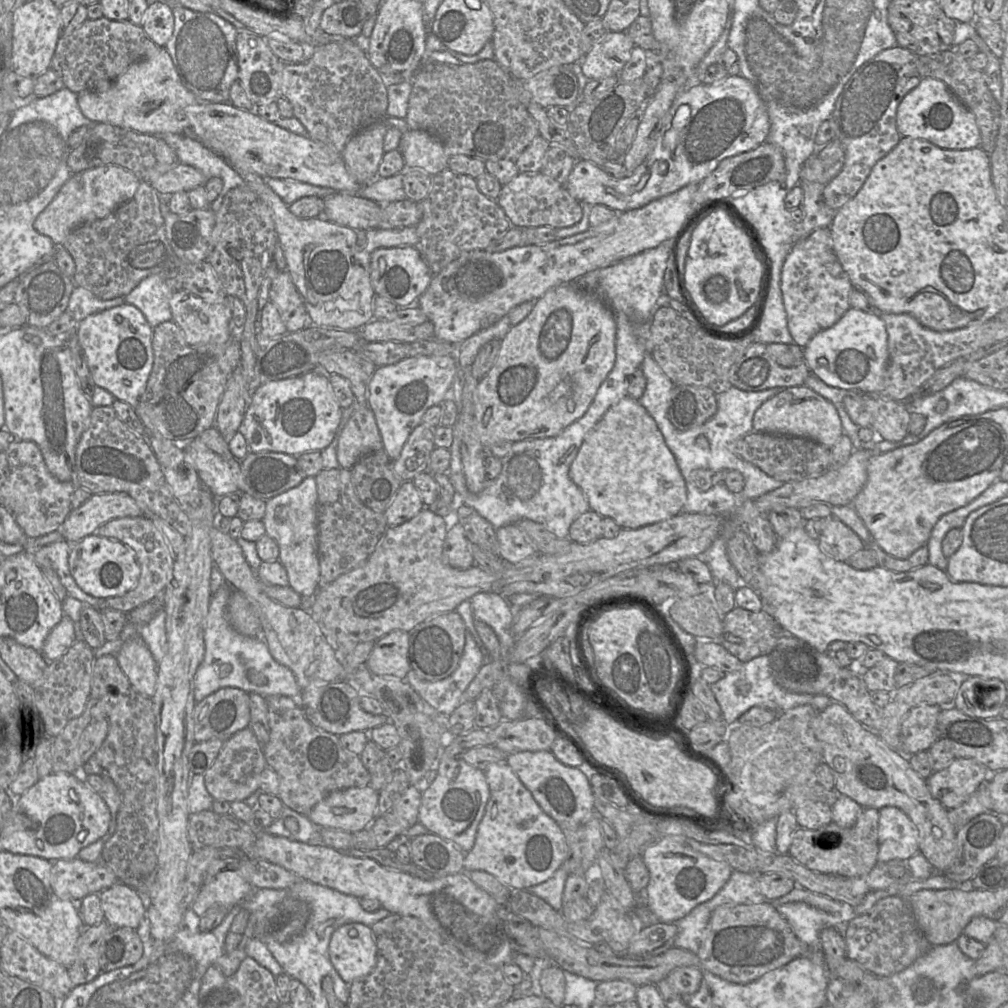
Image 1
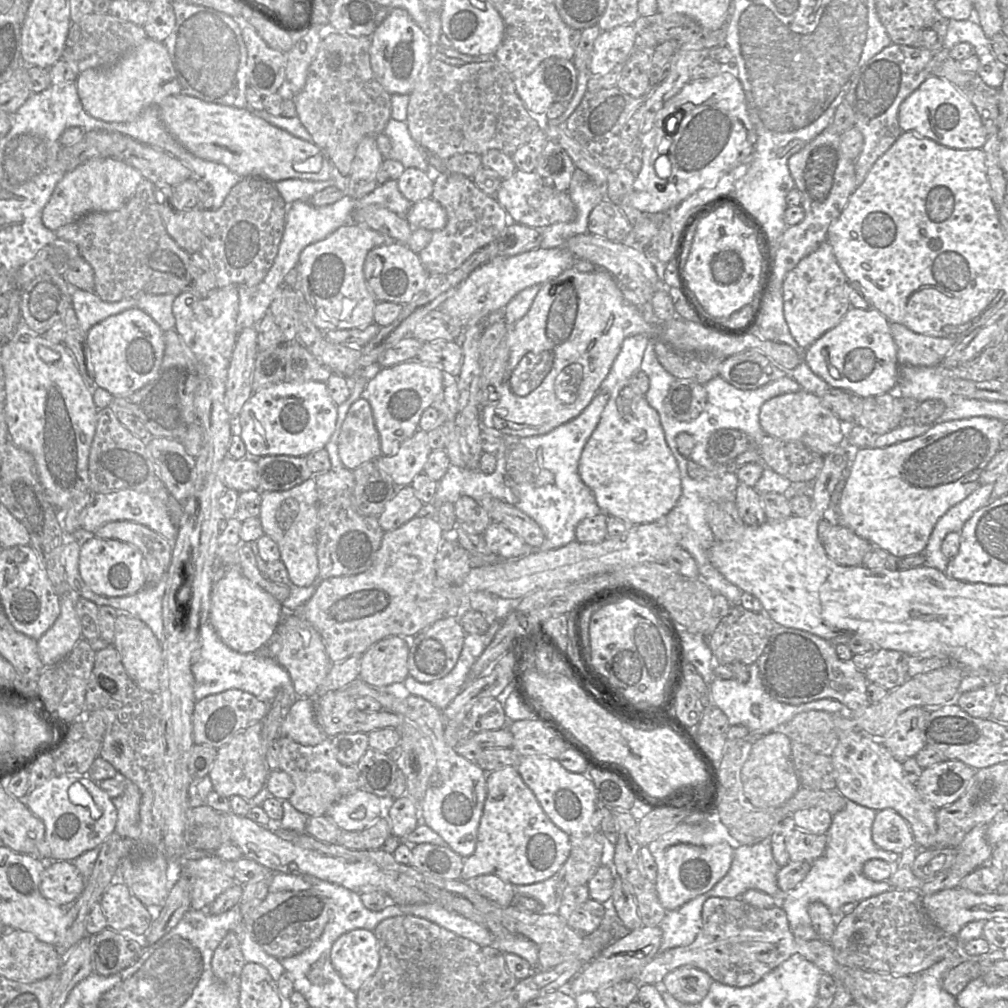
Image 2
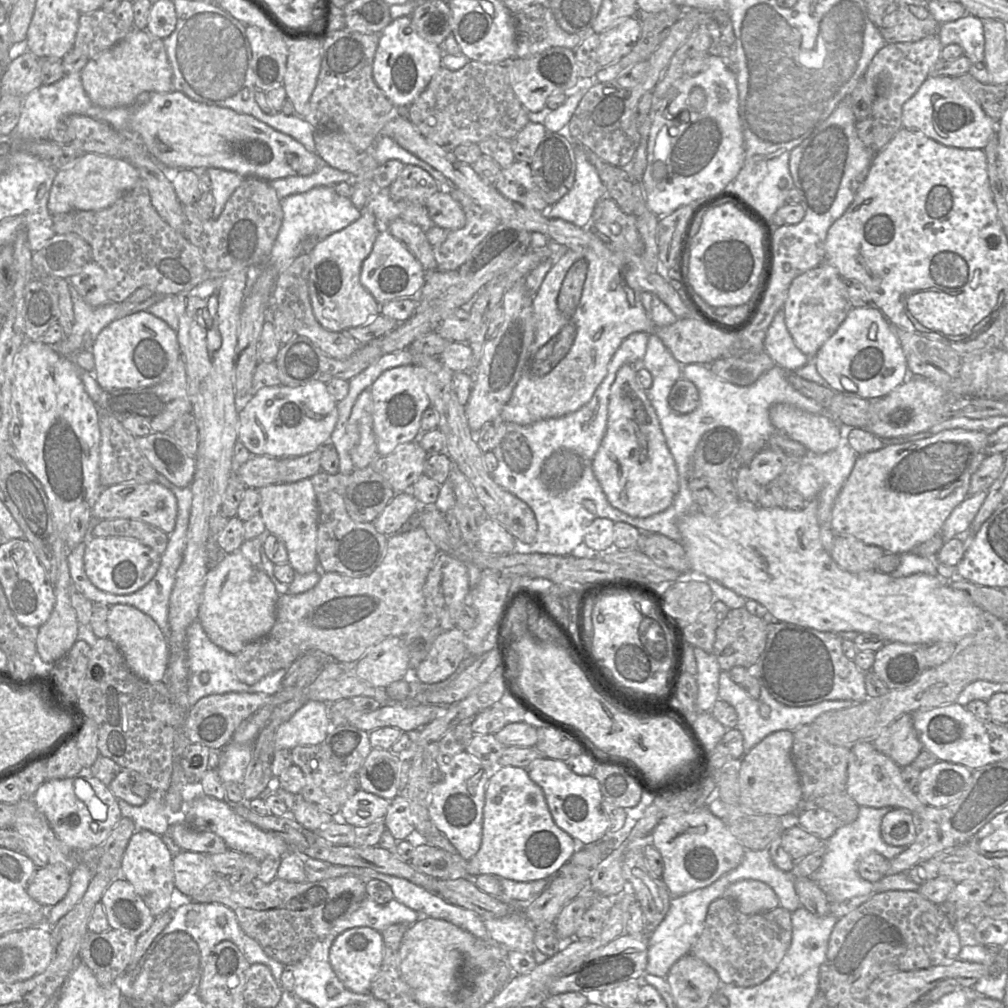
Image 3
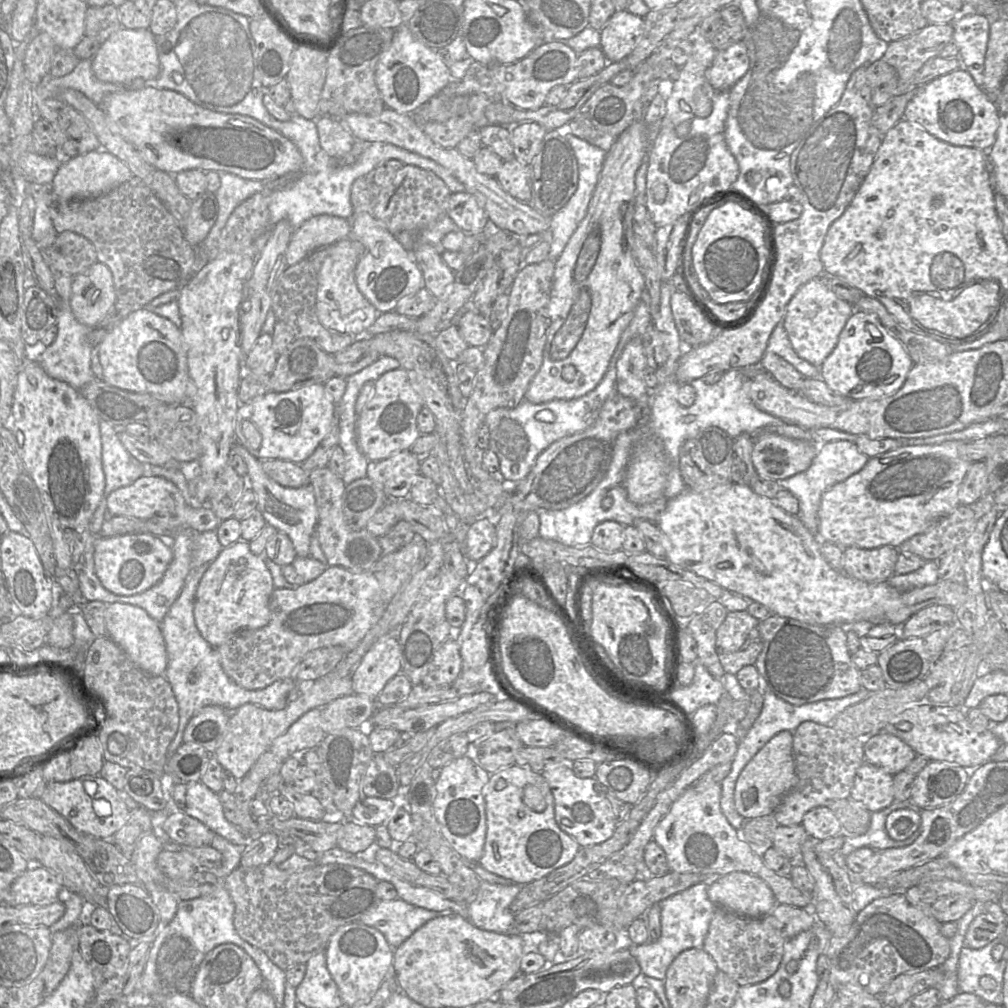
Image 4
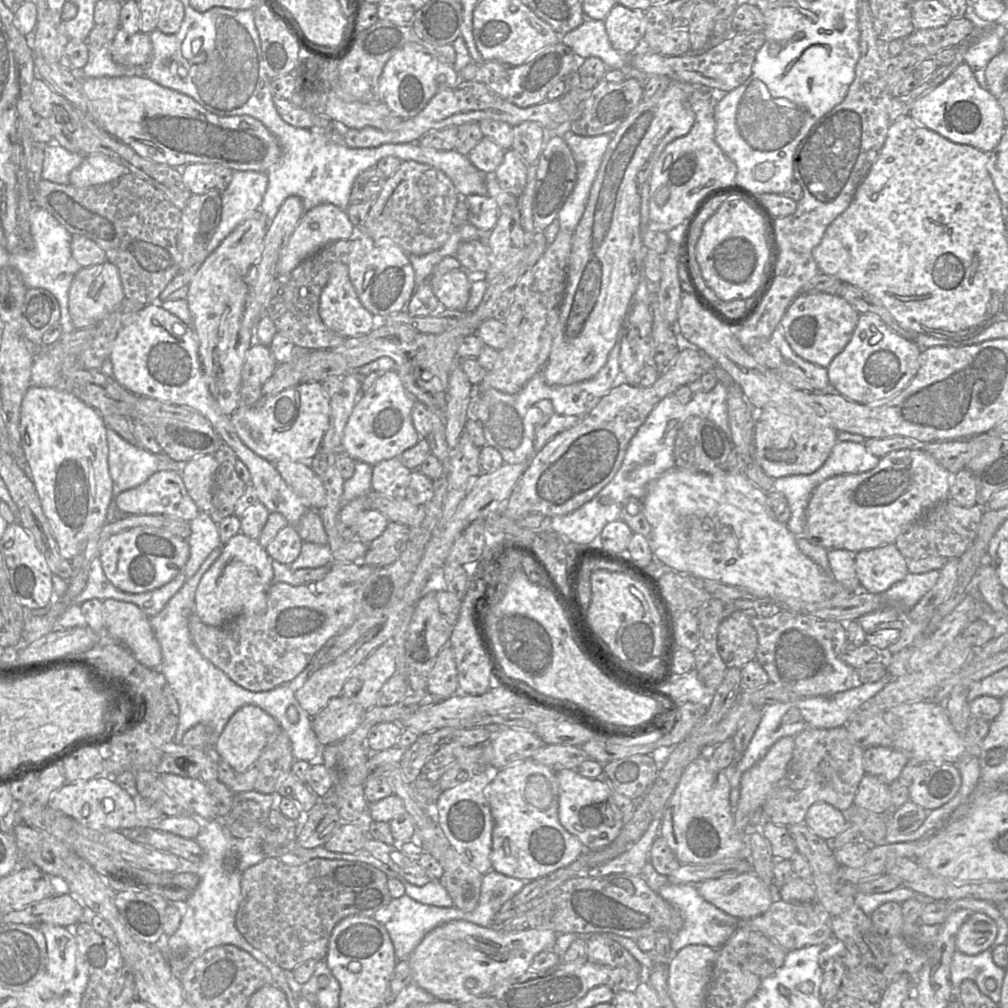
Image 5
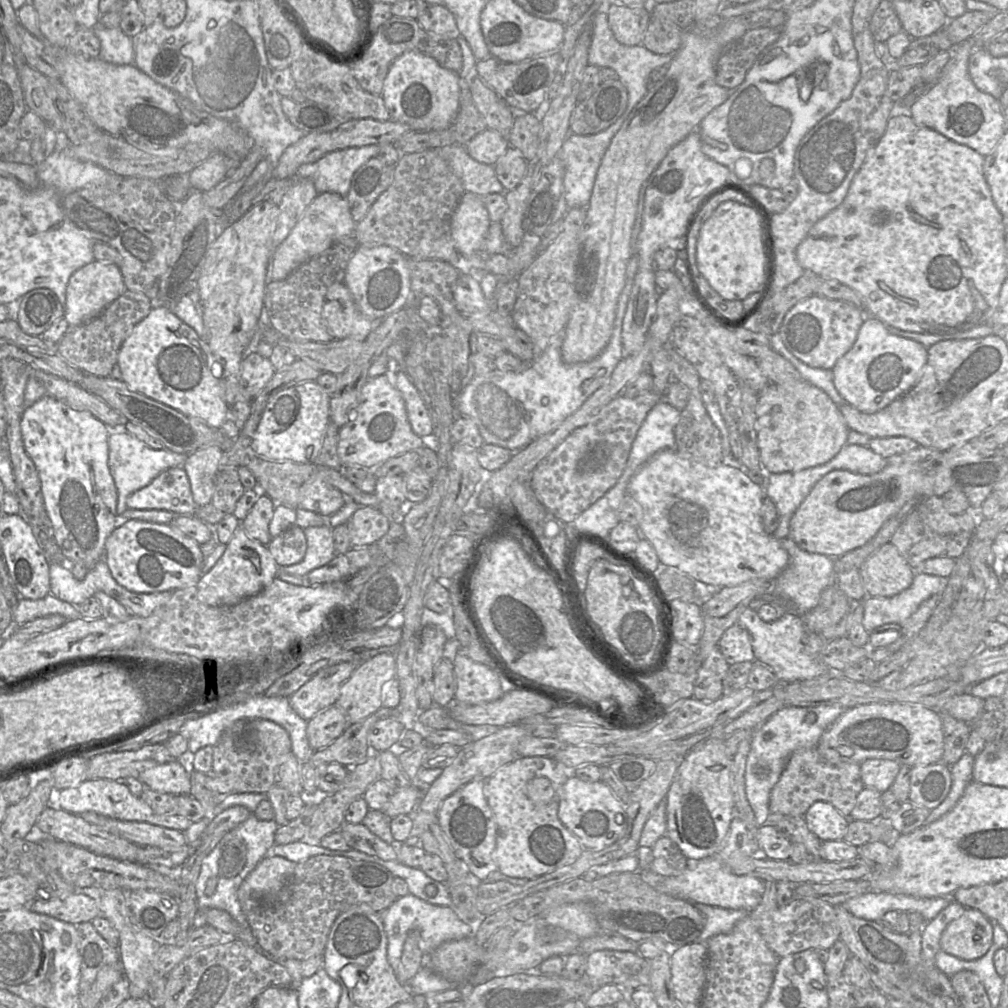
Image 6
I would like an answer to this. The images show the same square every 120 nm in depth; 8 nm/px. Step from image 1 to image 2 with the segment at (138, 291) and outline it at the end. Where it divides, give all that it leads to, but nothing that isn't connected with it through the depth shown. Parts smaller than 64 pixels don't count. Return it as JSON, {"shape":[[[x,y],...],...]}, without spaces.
{"shape":[[[140,293],[137,308],[147,313],[163,331],[175,329],[172,305],[177,295]]]}

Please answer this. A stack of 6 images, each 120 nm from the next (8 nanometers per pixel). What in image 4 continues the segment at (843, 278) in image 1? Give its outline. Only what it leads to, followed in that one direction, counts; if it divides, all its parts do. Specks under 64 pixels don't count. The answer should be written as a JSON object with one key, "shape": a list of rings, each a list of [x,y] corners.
{"shape":[[[815,278],[802,285],[791,298],[782,323],[797,355],[820,367],[837,345],[840,333],[853,313],[853,305],[833,293],[822,278]]]}

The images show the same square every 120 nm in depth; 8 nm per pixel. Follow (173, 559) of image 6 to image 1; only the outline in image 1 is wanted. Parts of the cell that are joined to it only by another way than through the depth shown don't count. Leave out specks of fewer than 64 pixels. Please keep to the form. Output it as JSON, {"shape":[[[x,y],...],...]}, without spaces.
{"shape":[[[90,534],[71,545],[68,564],[77,585],[88,595],[106,599],[134,589],[141,573],[135,551],[117,539]]]}

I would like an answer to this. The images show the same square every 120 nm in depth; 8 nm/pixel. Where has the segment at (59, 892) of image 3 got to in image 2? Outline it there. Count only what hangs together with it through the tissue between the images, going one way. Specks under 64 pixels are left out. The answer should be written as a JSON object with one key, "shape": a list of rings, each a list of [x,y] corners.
{"shape":[[[53,861],[46,862],[39,888],[46,900],[68,907],[81,895],[85,884],[72,861]]]}

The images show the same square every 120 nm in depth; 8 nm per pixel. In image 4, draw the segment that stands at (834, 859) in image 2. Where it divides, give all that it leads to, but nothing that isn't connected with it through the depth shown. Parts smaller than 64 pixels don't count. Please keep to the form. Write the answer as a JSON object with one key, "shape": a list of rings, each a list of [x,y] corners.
{"shape":[[[910,800],[894,801],[885,809],[871,812],[870,826],[866,833],[861,835],[845,834],[844,844],[838,852],[839,861],[844,864],[846,856],[854,850],[862,847],[870,847],[876,851],[883,851],[890,848],[906,847],[913,844],[920,835],[920,827],[909,838],[901,841],[890,838],[885,829],[886,819],[890,813],[909,806]]]}

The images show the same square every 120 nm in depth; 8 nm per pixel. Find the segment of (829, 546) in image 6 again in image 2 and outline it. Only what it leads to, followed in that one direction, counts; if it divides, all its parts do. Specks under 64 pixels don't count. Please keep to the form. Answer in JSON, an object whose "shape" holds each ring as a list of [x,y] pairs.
{"shape":[[[977,416],[938,424],[921,436],[884,448],[858,448],[849,446],[848,478],[838,502],[837,523],[847,527],[859,537],[869,541],[873,546],[877,546],[897,558],[905,558],[923,553],[937,521],[951,507],[966,499],[981,486],[981,472],[1000,450],[1000,435],[1004,426],[1005,422],[999,419]]]}

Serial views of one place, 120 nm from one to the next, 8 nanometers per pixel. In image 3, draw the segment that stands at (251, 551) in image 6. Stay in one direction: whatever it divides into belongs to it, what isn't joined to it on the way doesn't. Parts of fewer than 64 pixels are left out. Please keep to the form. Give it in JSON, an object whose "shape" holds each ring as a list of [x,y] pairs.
{"shape":[[[236,550],[207,572],[198,620],[215,645],[237,655],[246,645],[270,632],[276,622],[277,600],[278,593],[268,575]]]}

